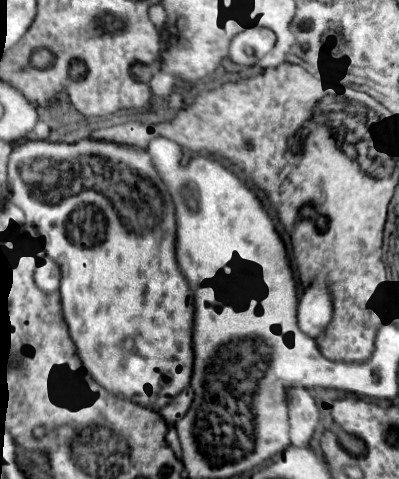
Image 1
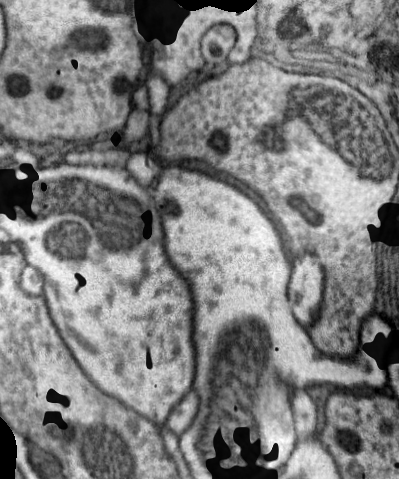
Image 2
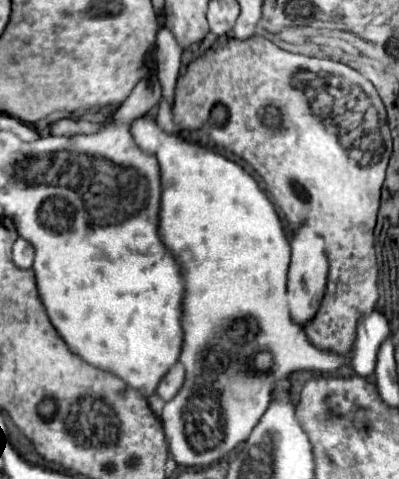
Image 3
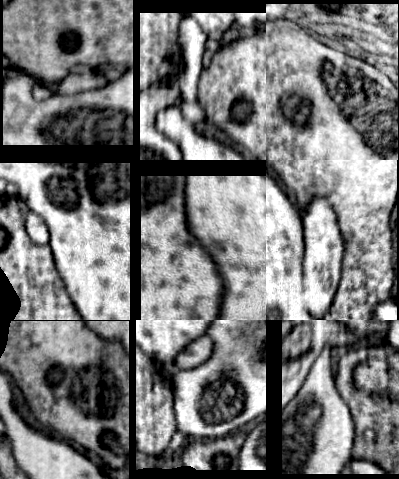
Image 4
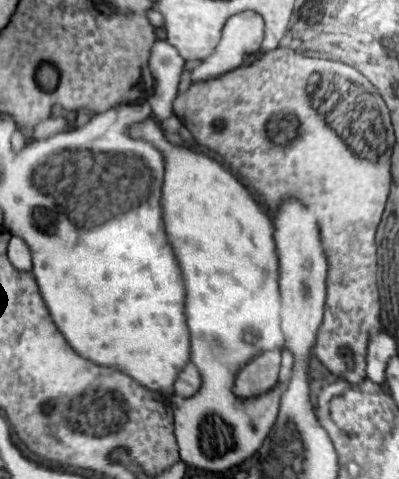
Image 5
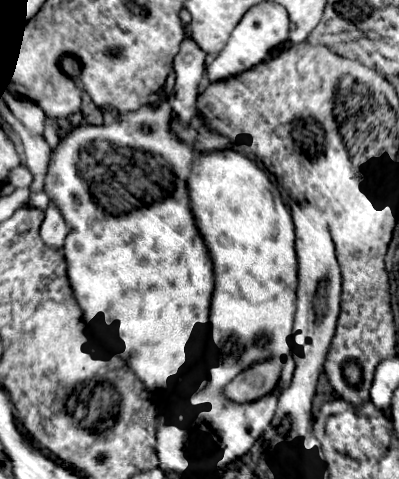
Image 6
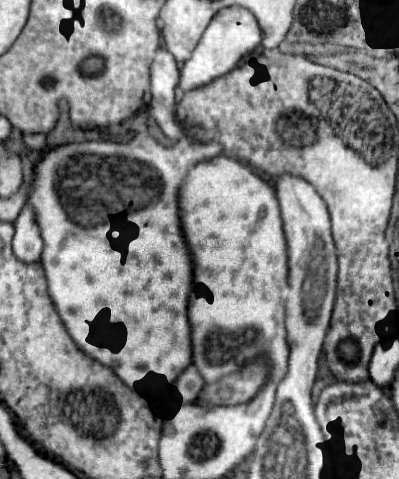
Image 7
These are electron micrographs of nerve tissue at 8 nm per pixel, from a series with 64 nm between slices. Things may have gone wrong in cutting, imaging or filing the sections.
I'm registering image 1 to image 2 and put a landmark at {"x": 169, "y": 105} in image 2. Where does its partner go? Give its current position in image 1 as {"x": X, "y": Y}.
{"x": 195, "y": 99}

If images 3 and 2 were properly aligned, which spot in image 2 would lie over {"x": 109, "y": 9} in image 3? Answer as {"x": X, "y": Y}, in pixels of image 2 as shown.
{"x": 99, "y": 43}

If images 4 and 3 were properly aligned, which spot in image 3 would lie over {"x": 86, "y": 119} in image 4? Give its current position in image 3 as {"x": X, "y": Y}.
{"x": 73, "y": 163}

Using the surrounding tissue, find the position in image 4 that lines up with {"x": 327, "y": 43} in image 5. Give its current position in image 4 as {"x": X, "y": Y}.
{"x": 349, "y": 41}

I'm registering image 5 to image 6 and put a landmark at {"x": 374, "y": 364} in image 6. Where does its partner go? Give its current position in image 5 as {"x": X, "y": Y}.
{"x": 367, "y": 345}

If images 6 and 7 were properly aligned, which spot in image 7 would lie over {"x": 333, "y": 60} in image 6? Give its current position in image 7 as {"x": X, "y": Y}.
{"x": 301, "y": 63}

